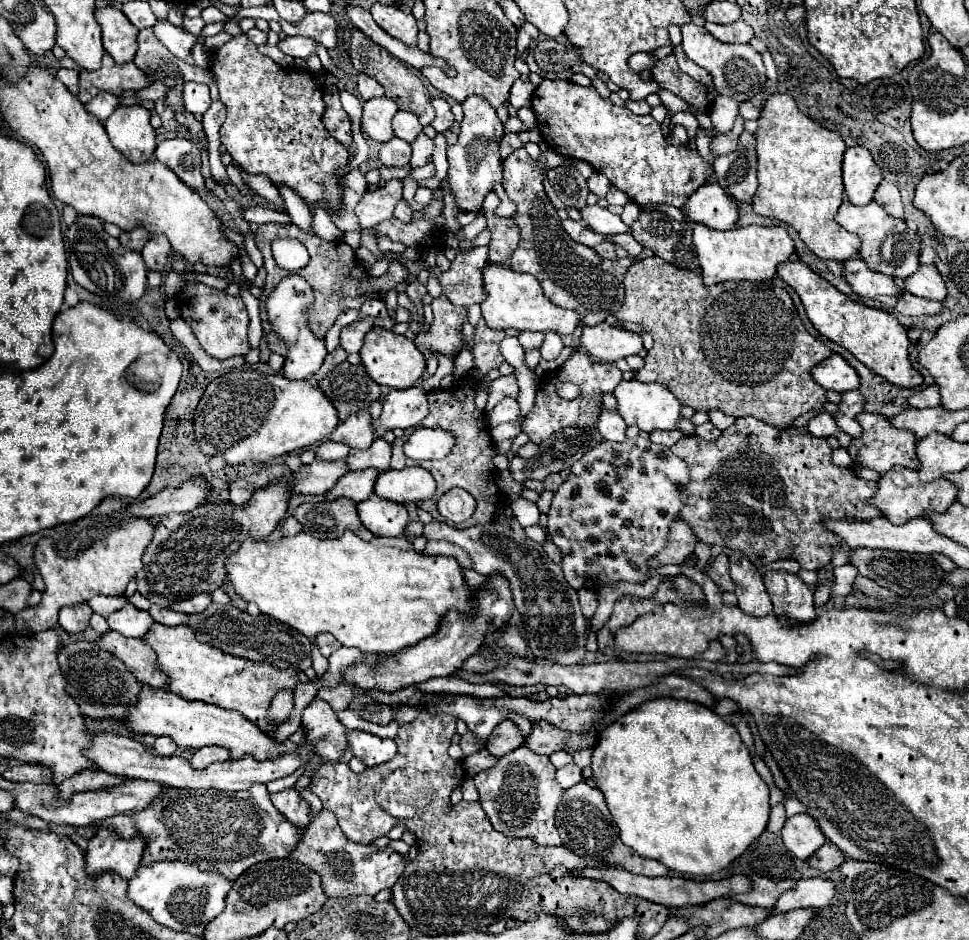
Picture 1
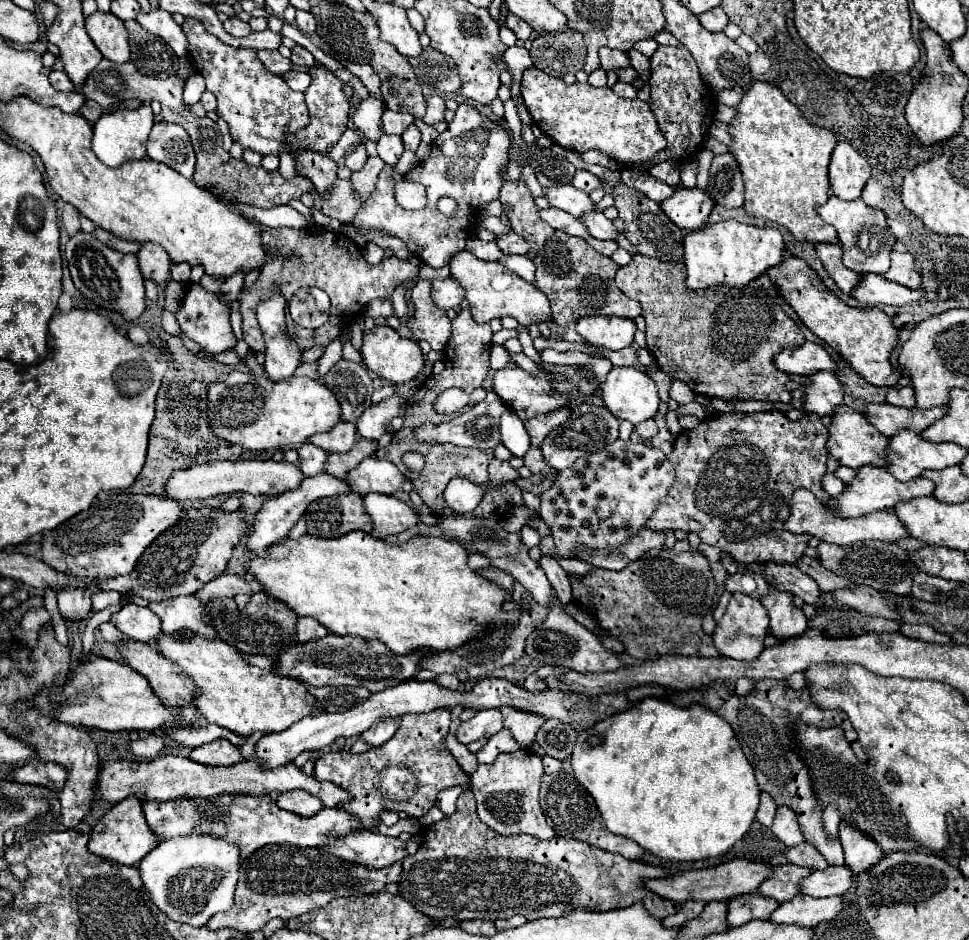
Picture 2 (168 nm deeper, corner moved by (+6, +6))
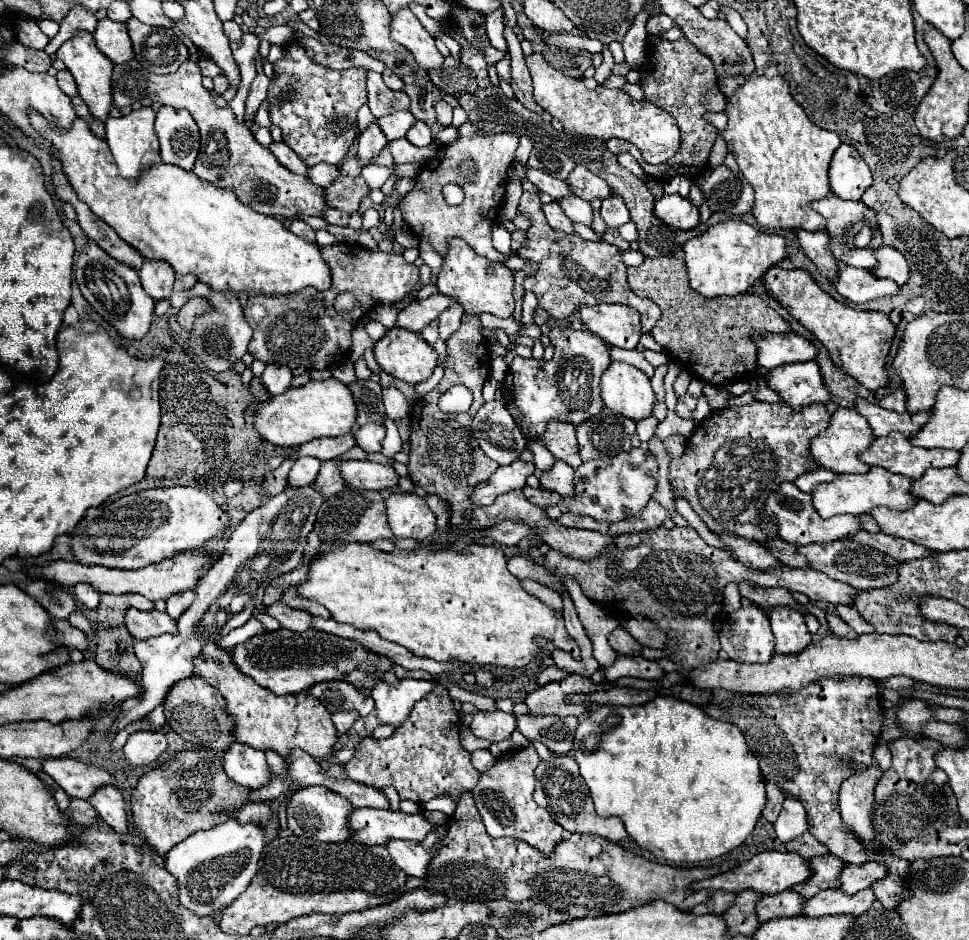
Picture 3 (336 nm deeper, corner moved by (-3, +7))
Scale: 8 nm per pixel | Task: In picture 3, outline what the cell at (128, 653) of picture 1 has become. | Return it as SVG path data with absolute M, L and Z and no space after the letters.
M190 676L188 680L182 680L176 686L172 686L172 690L164 700L164 714L166 714L168 726L188 742L194 742L198 746L206 746L212 750L220 750L220 752L224 752L234 742L234 736L232 736L234 720L226 712L224 696L198 676Z

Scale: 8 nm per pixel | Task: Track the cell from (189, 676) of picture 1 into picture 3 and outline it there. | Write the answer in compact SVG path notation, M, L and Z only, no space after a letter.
M215 643L204 644L196 660L196 674L204 678L210 686L218 688L228 702L228 712L234 716L234 738L240 744L248 744L254 750L274 750L282 758L288 758L294 748L302 748L312 758L328 760L336 754L338 732L328 714L328 710L310 696L308 692L276 696L266 688L260 688L250 676L244 676L234 664L232 656L226 650L220 650Z

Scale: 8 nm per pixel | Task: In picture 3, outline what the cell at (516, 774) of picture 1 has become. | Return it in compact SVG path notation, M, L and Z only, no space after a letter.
M532 746L516 752L506 752L488 772L484 772L478 780L478 784L472 788L472 796L476 802L476 808L484 820L486 832L494 838L500 836L512 836L518 840L524 840L532 848L536 848L542 856L550 858L554 854L554 846L562 840L562 826L556 824L550 814L540 808L534 798L534 768L538 766L540 758Z

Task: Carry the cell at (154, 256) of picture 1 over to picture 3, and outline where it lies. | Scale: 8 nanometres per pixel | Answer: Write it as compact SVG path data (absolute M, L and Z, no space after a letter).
M146 260L138 272L140 280L142 280L142 288L144 292L154 300L166 300L172 294L172 286L174 286L174 272L172 268L168 268L168 264L164 264L162 260Z

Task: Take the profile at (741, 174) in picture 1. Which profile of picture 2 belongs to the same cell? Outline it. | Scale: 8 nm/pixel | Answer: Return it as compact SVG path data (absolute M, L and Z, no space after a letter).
M731 151L723 155L715 155L709 169L709 193L715 203L725 207L743 207L743 177L737 159Z

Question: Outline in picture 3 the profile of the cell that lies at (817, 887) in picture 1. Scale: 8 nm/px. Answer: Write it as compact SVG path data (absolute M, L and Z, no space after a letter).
M866 862L866 864L846 864L844 872L840 874L840 890L846 894L856 894L860 890L870 888L876 880L882 880L888 874L888 868L878 862Z

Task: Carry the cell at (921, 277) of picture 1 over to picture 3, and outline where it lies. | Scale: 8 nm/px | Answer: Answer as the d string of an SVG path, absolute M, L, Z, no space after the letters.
M880 246L880 248L876 248L874 256L878 260L878 264L872 268L874 276L890 278L898 286L908 280L908 264L906 264L904 256L900 256L900 252L896 252L896 248Z

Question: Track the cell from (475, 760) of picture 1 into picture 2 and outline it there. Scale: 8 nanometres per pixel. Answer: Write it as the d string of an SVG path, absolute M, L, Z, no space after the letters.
M501 729L501 731L495 733L495 735L487 741L487 745L485 745L483 749L479 749L475 755L477 755L477 761L479 761L479 763L493 763L499 753L503 753L503 751L521 751L521 749L525 749L525 747L519 745L507 729Z

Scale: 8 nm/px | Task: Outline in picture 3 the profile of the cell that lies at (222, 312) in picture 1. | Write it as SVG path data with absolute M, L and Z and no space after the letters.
M192 298L188 300L180 310L178 310L178 324L184 328L184 330L192 330L192 322L194 322L194 316L202 310L208 310L208 302L204 298Z

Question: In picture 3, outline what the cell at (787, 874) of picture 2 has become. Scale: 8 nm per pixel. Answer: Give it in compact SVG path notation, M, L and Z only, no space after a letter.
M832 854L818 856L818 858L810 860L810 866L812 866L812 878L794 888L804 898L812 898L820 890L840 888L840 872L844 870L844 862L840 858L836 858Z

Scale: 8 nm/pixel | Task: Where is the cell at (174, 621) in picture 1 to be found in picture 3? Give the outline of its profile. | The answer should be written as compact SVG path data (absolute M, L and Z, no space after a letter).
M184 590L184 592L178 592L178 594L172 594L168 600L166 600L166 612L172 616L172 618L180 618L180 614L184 612L184 608L188 608L188 604L192 604L194 600L194 592L192 590Z

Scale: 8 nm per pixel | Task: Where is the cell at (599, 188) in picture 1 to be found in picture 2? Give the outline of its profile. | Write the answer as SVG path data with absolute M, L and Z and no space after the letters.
M579 169L573 177L573 187L585 191L585 193L591 193L595 189L603 189L603 183L599 177L595 177L591 171L585 171L585 169Z

